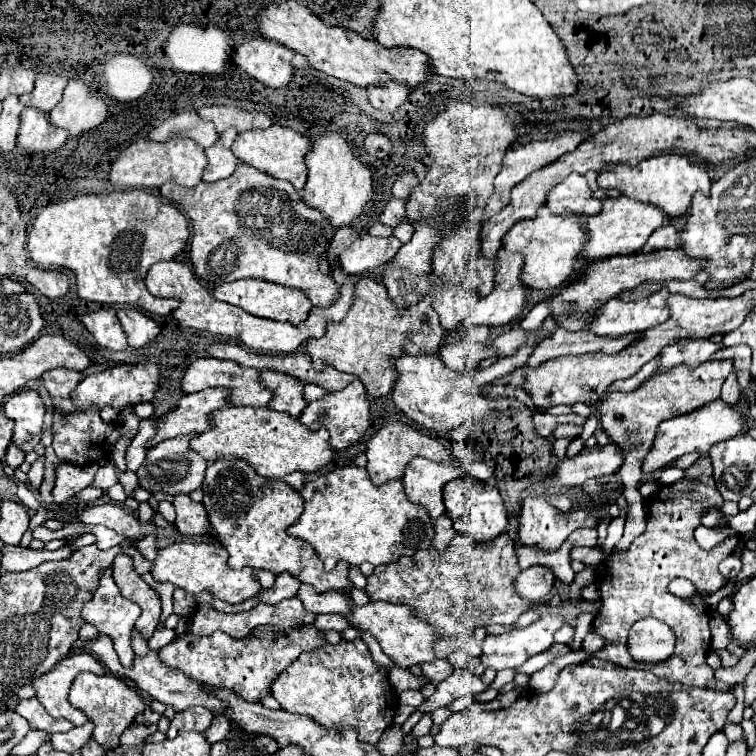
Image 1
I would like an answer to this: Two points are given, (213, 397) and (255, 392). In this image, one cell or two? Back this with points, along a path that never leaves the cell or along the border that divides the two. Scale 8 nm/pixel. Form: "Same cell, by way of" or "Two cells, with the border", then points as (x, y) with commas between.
Two cells, with the border (184, 394), (196, 393), (197, 391), (204, 391), (209, 387), (222, 387), (223, 389), (230, 390), (230, 402), (232, 403), (232, 406)

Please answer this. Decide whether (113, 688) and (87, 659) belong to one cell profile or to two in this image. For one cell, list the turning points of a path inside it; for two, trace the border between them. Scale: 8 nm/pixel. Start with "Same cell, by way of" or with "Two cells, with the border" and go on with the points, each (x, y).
Two cells, with the border (68, 697), (71, 685), (78, 674), (91, 672), (101, 676), (106, 674), (106, 672)

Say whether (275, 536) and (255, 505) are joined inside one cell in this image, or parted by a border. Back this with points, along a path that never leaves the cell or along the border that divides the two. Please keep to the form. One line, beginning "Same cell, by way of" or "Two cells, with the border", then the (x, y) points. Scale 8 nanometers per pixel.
Same cell, by way of (253, 522)

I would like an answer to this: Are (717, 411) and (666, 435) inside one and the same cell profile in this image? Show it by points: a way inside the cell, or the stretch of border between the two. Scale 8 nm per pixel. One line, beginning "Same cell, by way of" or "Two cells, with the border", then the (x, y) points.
Same cell, by way of (690, 425)

